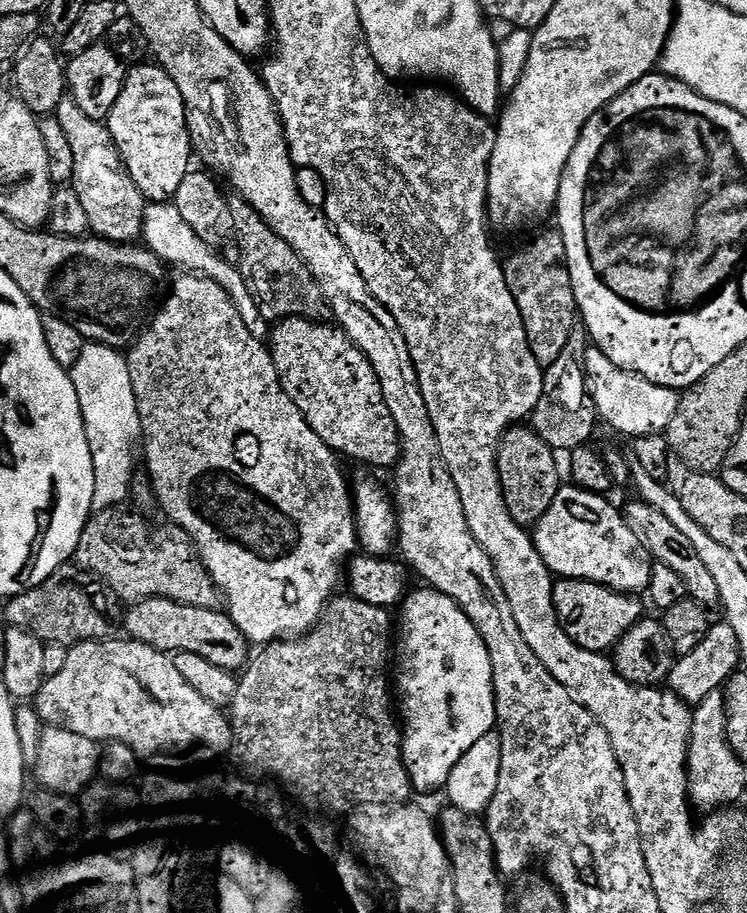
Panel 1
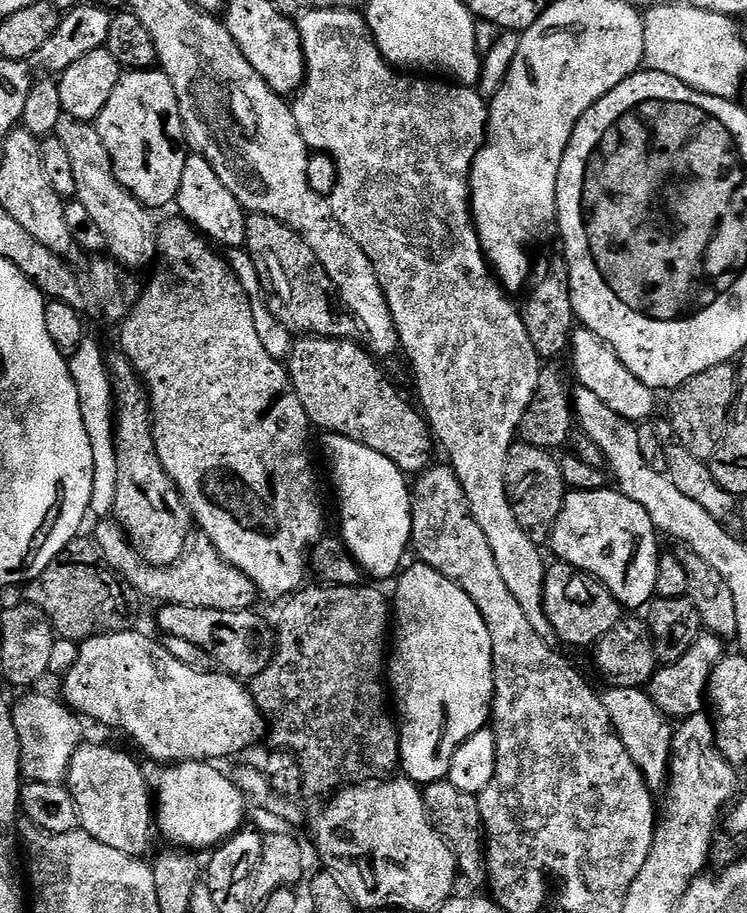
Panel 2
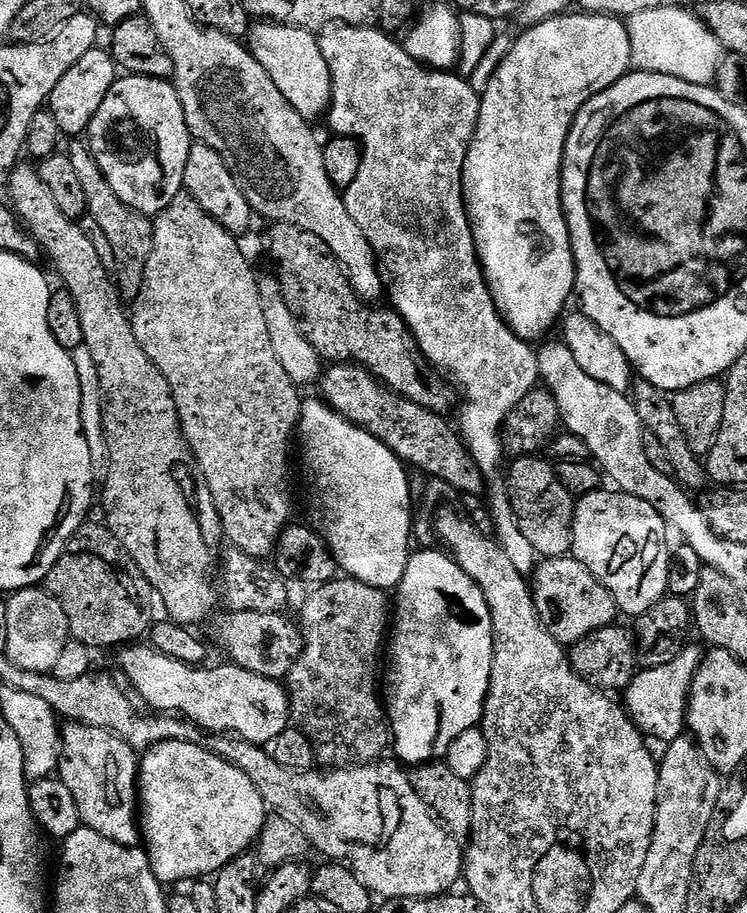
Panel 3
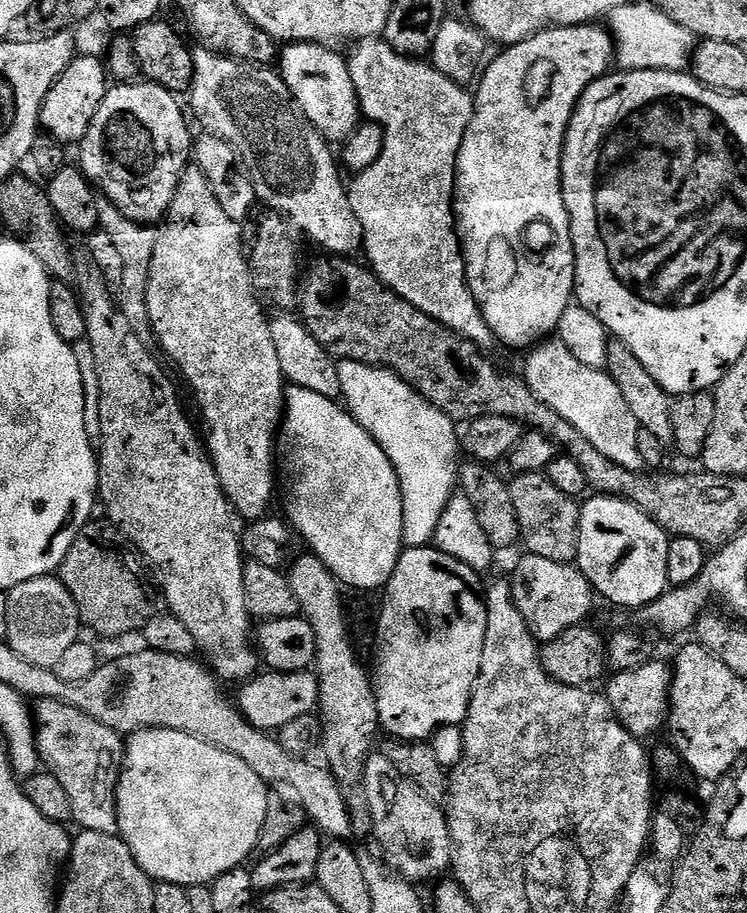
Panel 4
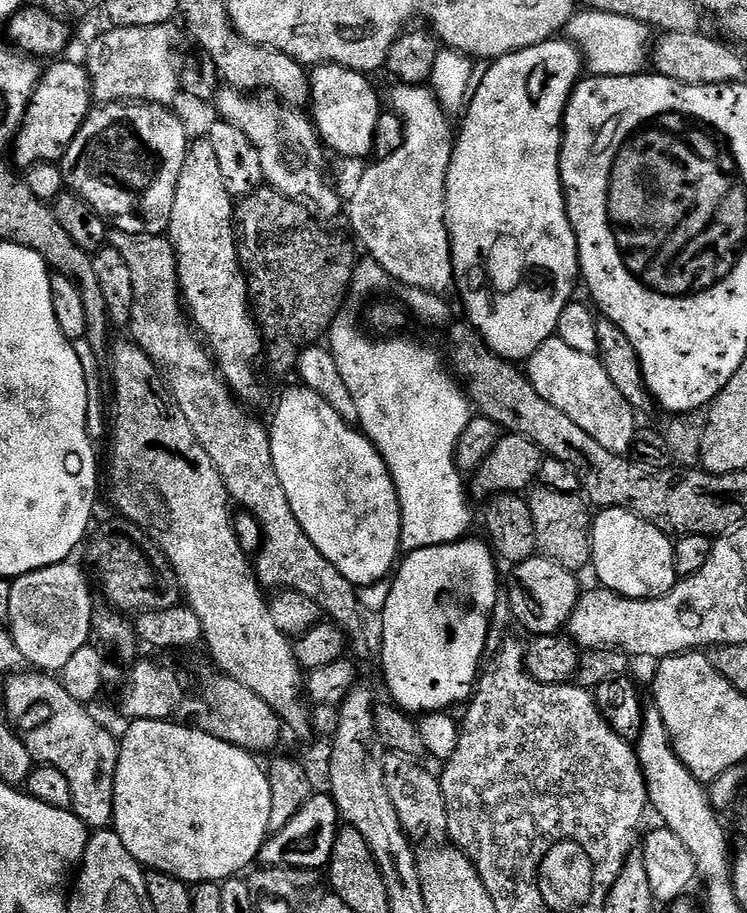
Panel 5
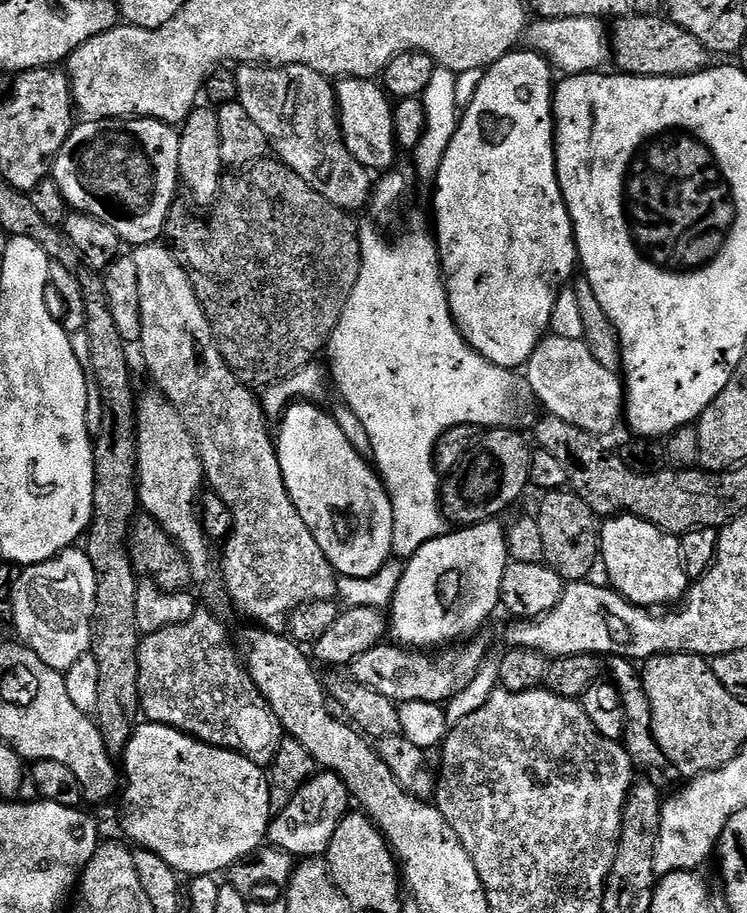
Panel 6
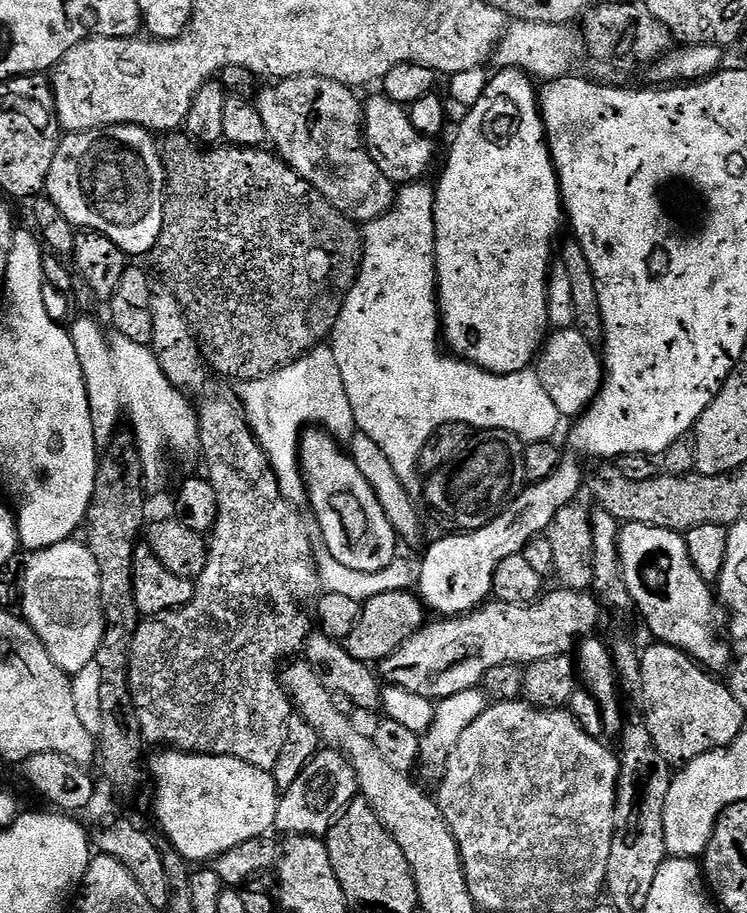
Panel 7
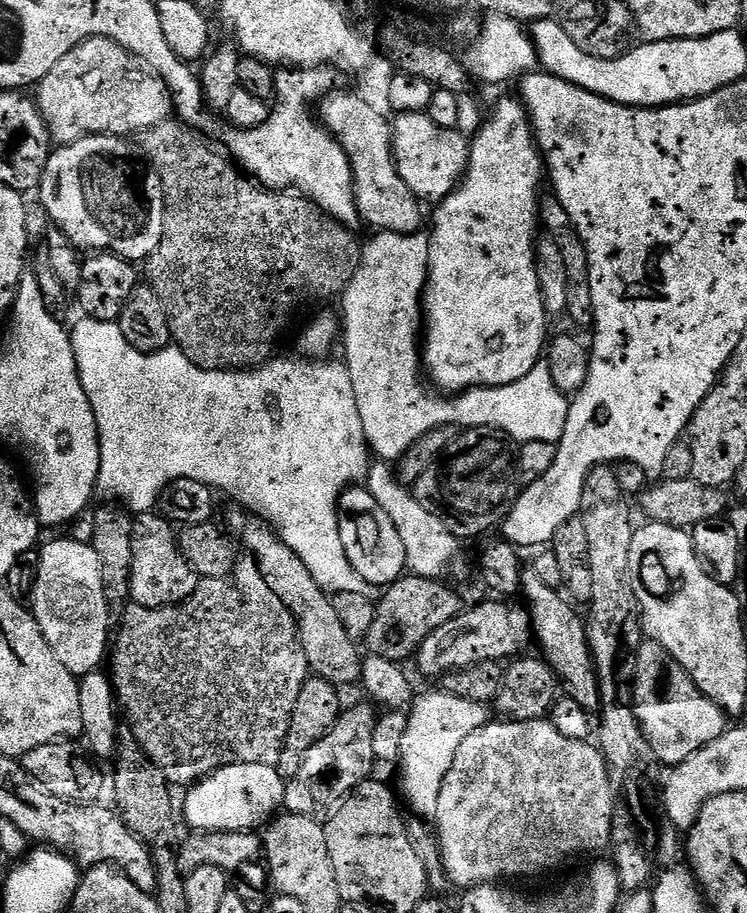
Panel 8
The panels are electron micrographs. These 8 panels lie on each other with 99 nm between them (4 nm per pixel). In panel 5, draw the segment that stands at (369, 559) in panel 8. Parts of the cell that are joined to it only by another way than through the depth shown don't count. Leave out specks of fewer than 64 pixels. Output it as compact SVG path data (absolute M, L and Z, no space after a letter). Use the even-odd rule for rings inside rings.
M295 387L281 394L270 423L270 450L274 458L274 470L278 470L278 482L282 482L286 498L290 498L290 510L294 510L294 518L302 522L306 538L318 546L320 553L351 584L377 584L397 567L402 552L400 503L392 476L388 473L386 462L380 457L380 451L359 427L346 423L336 413L334 406L314 394L314 390Z

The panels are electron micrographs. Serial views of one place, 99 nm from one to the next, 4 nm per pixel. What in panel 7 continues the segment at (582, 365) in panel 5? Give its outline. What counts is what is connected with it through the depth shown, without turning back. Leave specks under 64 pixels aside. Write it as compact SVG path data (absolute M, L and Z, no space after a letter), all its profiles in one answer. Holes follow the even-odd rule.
M573 327L553 331L545 339L534 361L534 370L546 394L550 394L554 406L558 406L560 415L564 418L576 418L585 412L604 382L601 353Z

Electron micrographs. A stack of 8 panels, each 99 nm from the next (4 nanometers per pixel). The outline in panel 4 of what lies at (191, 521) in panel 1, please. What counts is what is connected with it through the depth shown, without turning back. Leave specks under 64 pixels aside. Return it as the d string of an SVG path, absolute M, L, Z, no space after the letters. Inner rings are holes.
M195 166L185 168L178 190L174 190L168 215L156 234L146 304L151 335L156 335L161 350L188 379L196 395L196 404L208 427L206 451L216 468L224 497L239 515L241 512L248 522L255 522L267 513L264 511L272 500L272 487L276 484L272 477L272 451L278 448L278 433L286 403L286 381L282 366L278 366L269 317L264 317L265 305L252 284L252 269L240 228L241 225L222 210L206 174Z

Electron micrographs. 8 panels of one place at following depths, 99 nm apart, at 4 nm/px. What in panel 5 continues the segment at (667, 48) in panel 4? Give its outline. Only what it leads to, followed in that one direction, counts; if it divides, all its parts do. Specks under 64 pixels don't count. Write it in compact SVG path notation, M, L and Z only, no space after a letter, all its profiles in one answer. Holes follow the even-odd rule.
M591 10L577 11L576 15L570 18L566 36L580 49L583 67L593 76L639 76L649 67L650 53L654 48L653 29L622 14L606 14Z

